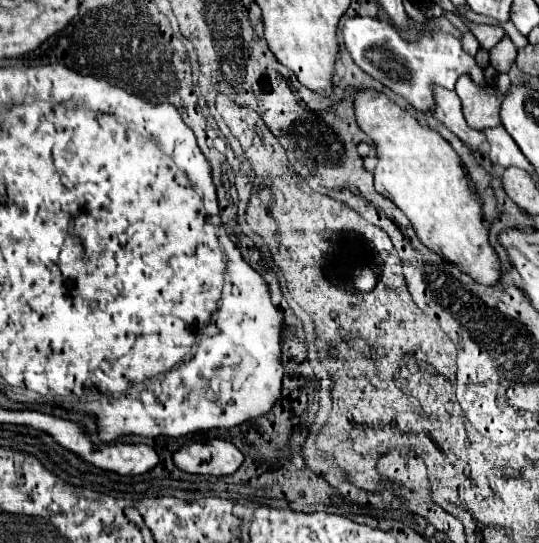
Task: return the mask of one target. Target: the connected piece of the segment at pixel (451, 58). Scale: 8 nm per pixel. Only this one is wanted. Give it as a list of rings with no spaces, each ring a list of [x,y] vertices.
[[[351,17],[343,25],[343,43],[357,67],[387,85],[397,95],[405,97],[417,111],[433,109],[431,83],[453,89],[459,75],[469,73],[477,85],[485,85],[483,69],[479,69],[475,59],[461,49],[461,41],[451,35],[423,33],[417,43],[407,43],[387,21],[373,17]]]

